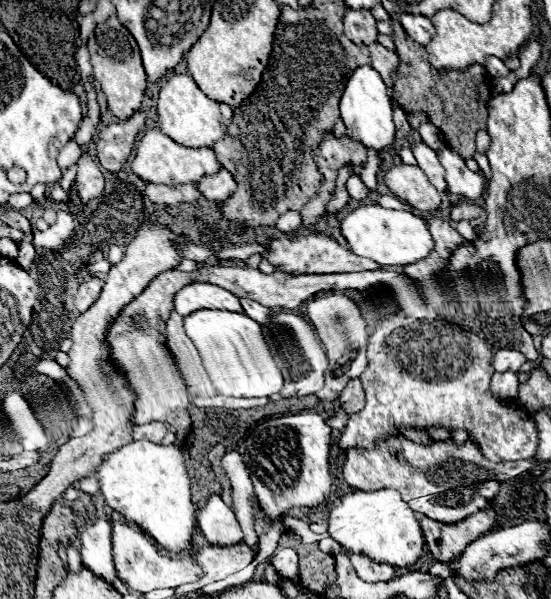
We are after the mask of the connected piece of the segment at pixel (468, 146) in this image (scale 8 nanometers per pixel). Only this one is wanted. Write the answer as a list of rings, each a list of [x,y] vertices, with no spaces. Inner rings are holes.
[[[390,20],[394,30],[394,44],[396,54],[400,56],[398,66],[398,80],[392,86],[392,104],[404,108],[404,112],[426,112],[436,128],[442,130],[446,144],[460,154],[462,158],[470,158],[476,152],[474,136],[476,130],[486,128],[486,102],[490,98],[490,80],[486,82],[486,68],[480,64],[470,66],[466,72],[438,72],[428,64],[428,52],[422,44],[414,42],[402,28],[398,20]]]

